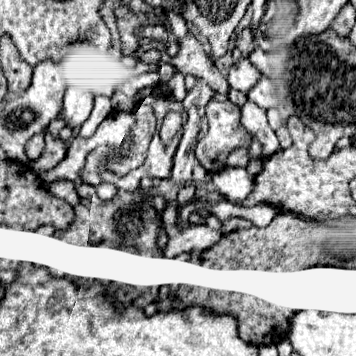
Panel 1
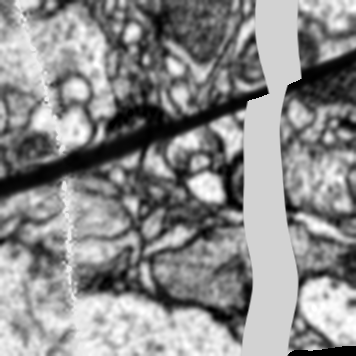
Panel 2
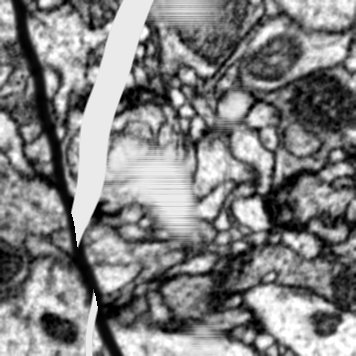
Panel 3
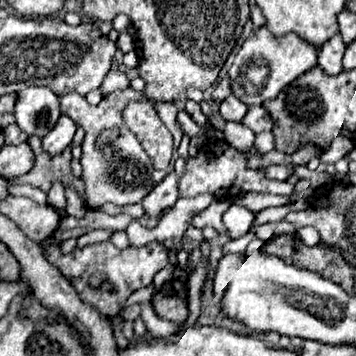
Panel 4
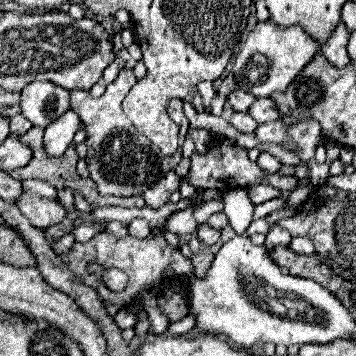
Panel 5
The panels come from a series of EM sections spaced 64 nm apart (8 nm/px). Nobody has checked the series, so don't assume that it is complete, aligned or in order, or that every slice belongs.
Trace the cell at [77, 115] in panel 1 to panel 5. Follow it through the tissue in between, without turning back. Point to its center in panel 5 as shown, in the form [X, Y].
[59, 137]

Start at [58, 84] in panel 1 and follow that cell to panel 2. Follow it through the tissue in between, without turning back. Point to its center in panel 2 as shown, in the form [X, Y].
[45, 143]

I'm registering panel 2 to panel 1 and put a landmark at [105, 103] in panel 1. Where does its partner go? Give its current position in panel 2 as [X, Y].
[109, 123]

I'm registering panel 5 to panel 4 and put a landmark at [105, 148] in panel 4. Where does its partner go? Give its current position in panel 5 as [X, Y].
[111, 139]

